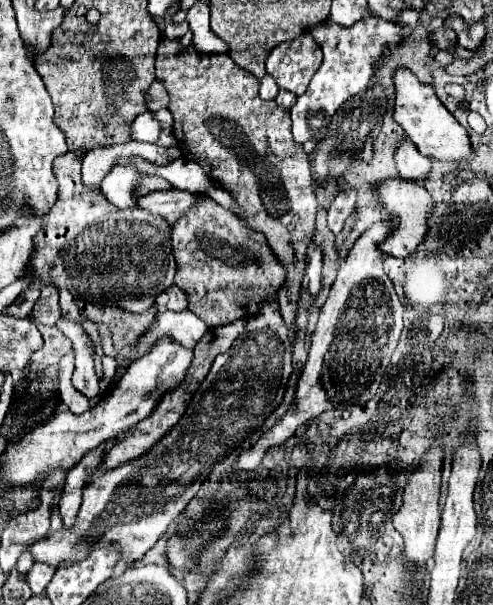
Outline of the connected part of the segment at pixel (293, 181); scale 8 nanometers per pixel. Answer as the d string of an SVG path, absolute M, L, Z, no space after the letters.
M160 40L158 46L158 58L156 58L156 80L160 80L168 92L170 104L168 110L174 116L174 138L176 146L180 148L182 156L186 160L192 160L200 164L206 172L206 176L220 184L224 190L228 190L234 200L240 204L244 212L244 220L250 228L262 232L268 238L270 248L274 248L274 256L286 264L288 276L286 284L278 290L278 304L280 314L288 328L294 326L296 310L298 310L298 298L302 288L302 278L306 274L306 250L314 238L316 230L316 210L318 202L314 196L314 180L312 180L312 168L306 160L306 152L302 146L294 144L292 132L290 132L290 114L276 106L274 100L266 102L258 94L258 78L250 76L250 72L238 68L230 56L218 54L218 56L198 56L192 48L188 48L188 54L180 52L178 40Z

